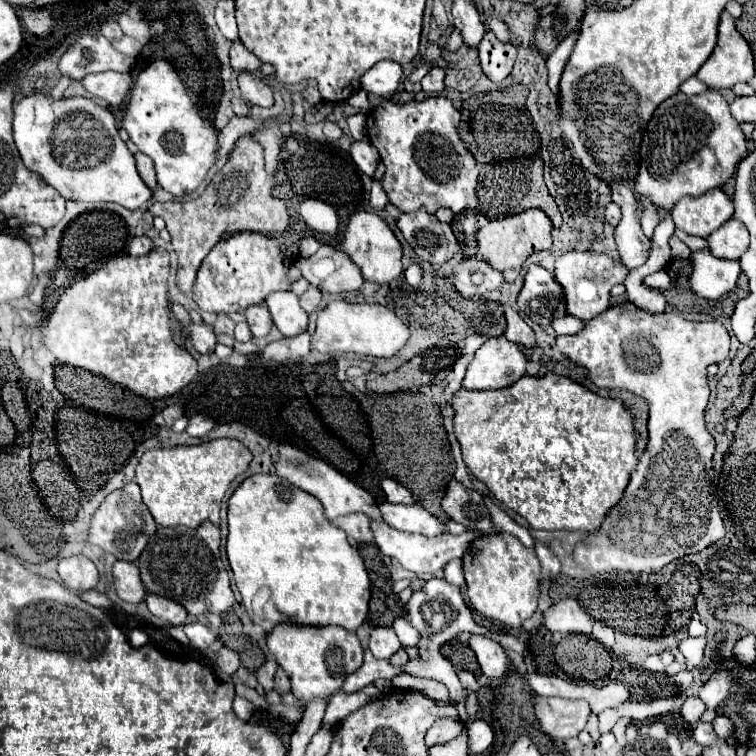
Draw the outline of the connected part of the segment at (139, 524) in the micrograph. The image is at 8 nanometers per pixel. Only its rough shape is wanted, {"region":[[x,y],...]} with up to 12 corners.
{"region":[[128,483],[92,517],[88,541],[136,561],[156,521]]}

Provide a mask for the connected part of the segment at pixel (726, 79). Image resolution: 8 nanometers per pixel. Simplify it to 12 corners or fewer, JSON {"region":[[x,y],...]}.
{"region":[[720,17],[718,43],[696,77],[710,89],[754,75],[750,45]]}

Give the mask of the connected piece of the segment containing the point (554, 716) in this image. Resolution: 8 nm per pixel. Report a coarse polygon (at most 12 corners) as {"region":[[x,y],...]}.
{"region":[[536,697],[534,711],[552,739],[578,737],[588,701]]}

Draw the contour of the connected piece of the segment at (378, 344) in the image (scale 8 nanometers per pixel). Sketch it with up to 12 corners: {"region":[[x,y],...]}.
{"region":[[330,301],[312,347],[392,357],[410,337],[378,303]]}

